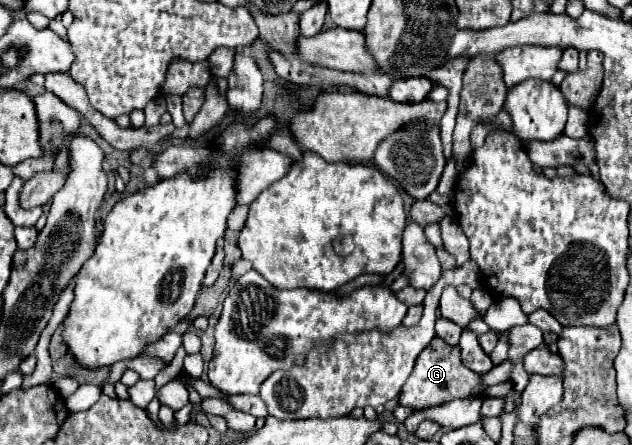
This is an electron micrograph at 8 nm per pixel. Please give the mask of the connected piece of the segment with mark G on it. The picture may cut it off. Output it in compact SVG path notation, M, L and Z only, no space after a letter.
M440 317L436 321L436 335L440 339L434 337L432 345L428 345L428 349L424 349L424 353L420 353L420 357L416 357L412 377L406 381L406 385L404 385L404 389L398 397L400 405L410 407L410 409L428 409L428 407L434 407L434 405L450 403L454 399L470 397L472 389L480 385L480 375L470 371L468 367L464 367L460 363L460 351L456 349L460 333L462 333L462 327L458 327L452 321L448 321L444 317Z

